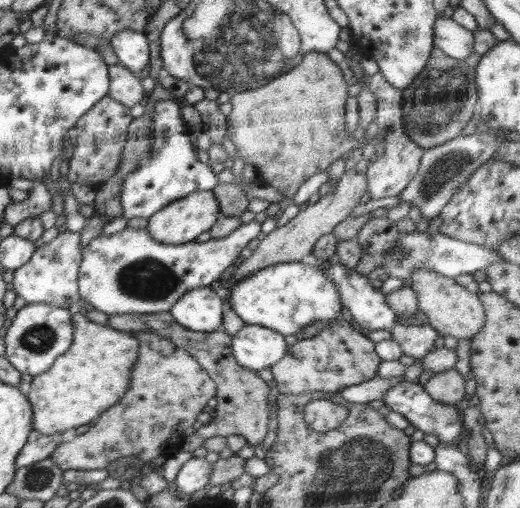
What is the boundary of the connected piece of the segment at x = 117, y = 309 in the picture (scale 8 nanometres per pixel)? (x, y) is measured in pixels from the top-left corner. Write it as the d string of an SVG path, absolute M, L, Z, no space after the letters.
M253 219L251 222L241 223L226 237L209 239L203 243L191 241L183 244L163 244L155 240L146 229L125 227L123 231L103 237L101 234L93 237L84 250L84 259L80 268L81 298L90 302L93 308L109 316L139 313L141 315L167 312L177 299L194 288L209 287L236 263L240 251L254 238L260 235L260 225Z

